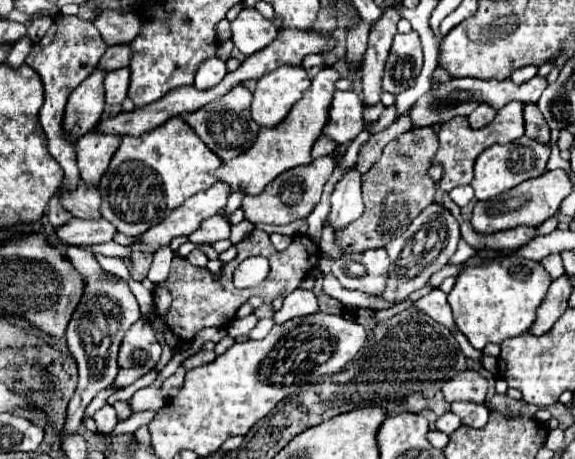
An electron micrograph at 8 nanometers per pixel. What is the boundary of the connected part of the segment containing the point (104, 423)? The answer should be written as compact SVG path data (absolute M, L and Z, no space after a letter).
M105 404L101 410L97 410L97 412L93 414L93 420L95 420L99 432L111 432L111 430L115 428L115 424L117 424L115 408L109 406L109 404Z

